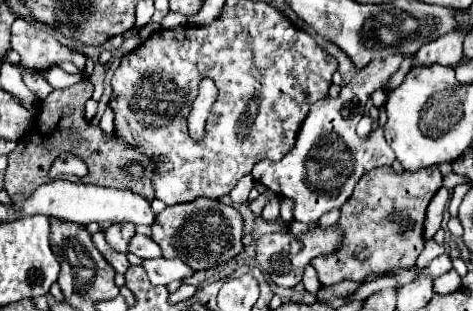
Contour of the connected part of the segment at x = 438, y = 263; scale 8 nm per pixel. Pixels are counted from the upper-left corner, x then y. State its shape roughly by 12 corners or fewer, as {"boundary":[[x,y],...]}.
{"boundary":[[446,253],[433,259],[422,270],[415,266],[416,275],[422,273],[434,278],[452,269],[452,261]]}

